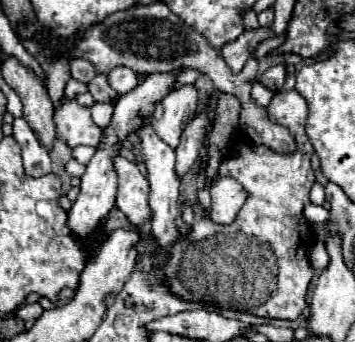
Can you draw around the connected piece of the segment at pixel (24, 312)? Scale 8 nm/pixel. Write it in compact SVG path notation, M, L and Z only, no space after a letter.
M39 303L21 305L17 309L17 317L23 319L23 321L29 321L29 319L35 321L35 319L41 317L41 313L43 313L43 307Z

